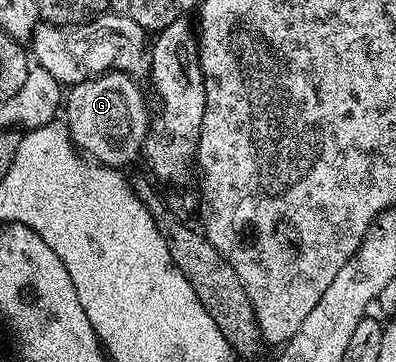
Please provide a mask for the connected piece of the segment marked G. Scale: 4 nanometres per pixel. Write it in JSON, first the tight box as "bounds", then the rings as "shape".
{"bounds":[63,72,151,169],"shape":[[[104,72],[90,80],[84,80],[72,85],[63,100],[63,120],[69,129],[69,139],[73,141],[74,148],[82,156],[107,168],[124,169],[133,159],[142,155],[145,147],[145,136],[151,127],[151,115],[145,105],[145,96],[136,79],[128,76],[126,72]]]}

